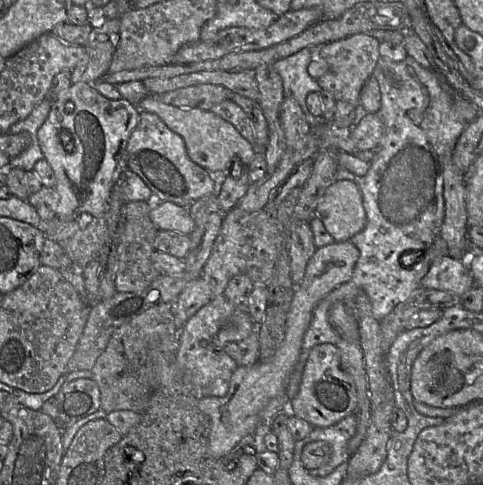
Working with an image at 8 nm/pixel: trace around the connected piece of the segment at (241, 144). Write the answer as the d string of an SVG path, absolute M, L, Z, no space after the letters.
M148 93L135 105L140 110L155 113L172 131L184 139L189 157L217 178L218 190L225 177L230 175L230 166L234 160L240 160L248 167L257 151L264 151L264 149L257 149L231 123L211 110L181 108L166 104L152 93Z

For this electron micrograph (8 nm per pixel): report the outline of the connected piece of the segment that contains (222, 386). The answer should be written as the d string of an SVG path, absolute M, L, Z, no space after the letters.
M225 295L213 297L209 303L200 308L180 328L179 349L177 364L186 375L186 382L191 386L197 396L223 397L229 390L229 382L233 372L238 367L235 360L226 353L225 347L231 343L238 343L246 339L254 331L254 321L245 309L240 309Z

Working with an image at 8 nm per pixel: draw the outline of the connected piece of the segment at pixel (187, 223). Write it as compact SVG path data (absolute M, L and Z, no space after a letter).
M171 201L153 202L149 215L159 230L172 230L190 235L195 228L188 208Z

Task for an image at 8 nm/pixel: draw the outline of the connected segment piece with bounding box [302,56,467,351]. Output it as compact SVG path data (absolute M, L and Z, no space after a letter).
M408 56L402 62L393 62L380 57L372 77L377 80L381 91L382 105L377 112L384 124L381 143L365 176L357 177L341 167L337 167L335 174L336 181L355 181L363 195L367 223L349 240L359 249L360 256L352 278L328 294L326 299L323 299L313 310L311 323L303 339L303 351L309 351L315 345L323 343L336 346L341 339L328 320L328 311L333 303L342 302L350 308L354 306L356 295L364 291L370 300L374 317L380 322L398 304L406 301L416 289L421 287L421 280L430 266L426 251L439 234L445 213L443 163L453 159L456 143L467 127L467 124L458 119L453 111L455 93L464 97L439 75L422 67L412 57Z

